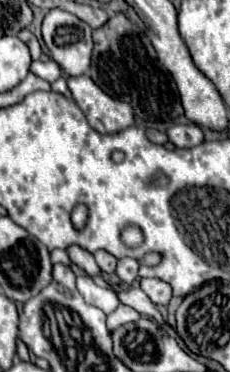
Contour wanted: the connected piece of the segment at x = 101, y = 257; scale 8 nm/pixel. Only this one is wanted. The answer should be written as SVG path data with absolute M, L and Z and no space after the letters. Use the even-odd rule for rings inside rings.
M95 251L93 257L95 257L97 265L101 267L101 271L105 271L105 273L115 273L117 259L115 259L111 253L107 253L107 251Z

